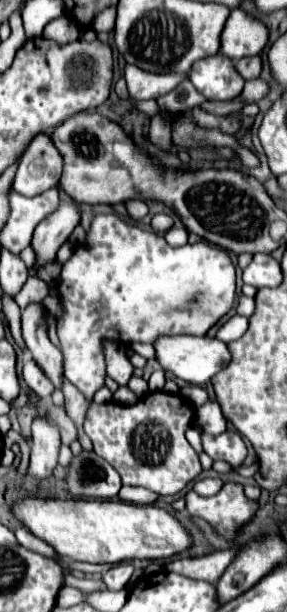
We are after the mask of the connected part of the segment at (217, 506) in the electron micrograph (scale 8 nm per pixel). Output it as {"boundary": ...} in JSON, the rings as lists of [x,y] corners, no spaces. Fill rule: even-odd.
{"boundary":[[[224,483],[212,497],[200,497],[194,491],[186,493],[186,511],[190,517],[200,517],[224,539],[234,541],[238,531],[254,519],[258,501],[244,495],[242,485]]]}

